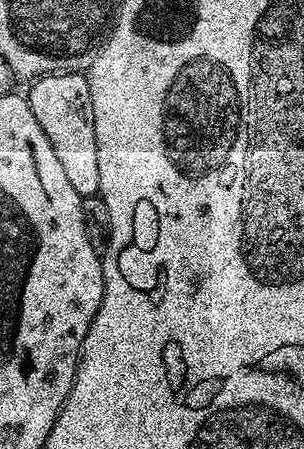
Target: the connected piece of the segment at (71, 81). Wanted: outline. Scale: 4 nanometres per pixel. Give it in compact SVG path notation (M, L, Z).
M83 72L48 73L37 77L27 90L28 106L38 119L54 155L58 155L60 165L66 174L66 180L74 186L74 191L83 199L99 194L98 183L98 147L94 135L94 111L90 103L88 78Z

